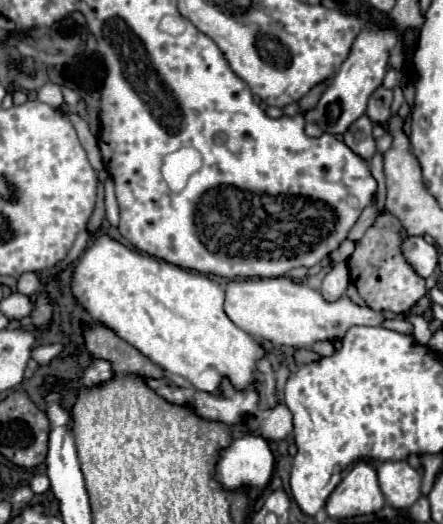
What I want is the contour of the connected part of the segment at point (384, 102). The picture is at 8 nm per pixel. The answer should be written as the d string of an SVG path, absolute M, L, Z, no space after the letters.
M380 86L380 88L374 90L374 94L370 96L366 116L368 116L374 124L386 124L386 122L390 120L390 104L392 104L392 90Z

